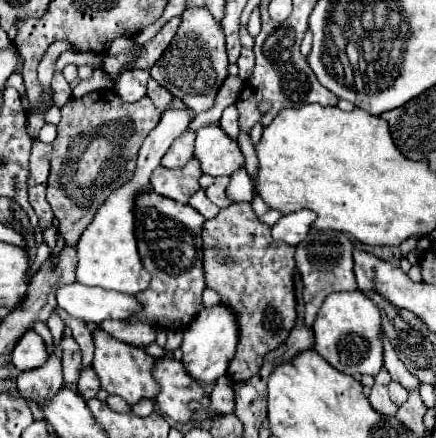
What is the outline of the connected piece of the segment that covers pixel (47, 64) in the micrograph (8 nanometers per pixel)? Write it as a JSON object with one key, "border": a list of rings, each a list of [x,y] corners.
{"border":[[[57,41],[54,42],[44,54],[41,62],[38,66],[38,80],[41,82],[41,86],[43,86],[43,94],[47,94],[47,92],[51,92],[51,78],[53,78],[53,66],[55,66],[55,62],[57,62],[57,58],[59,58],[59,54],[62,54],[66,51],[74,51],[75,48],[66,41]]]}

